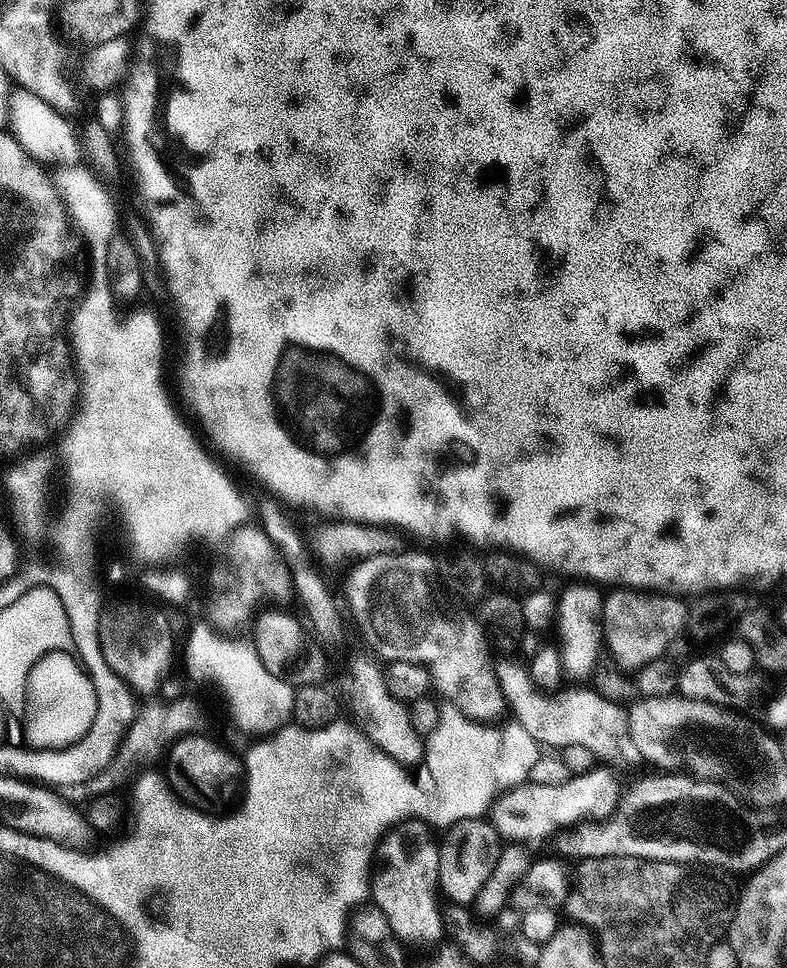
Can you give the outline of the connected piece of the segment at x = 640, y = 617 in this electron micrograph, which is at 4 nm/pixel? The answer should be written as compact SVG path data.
M617 587L602 600L602 640L606 652L621 669L639 670L661 659L667 648L683 634L690 624L690 608L679 596L663 592Z

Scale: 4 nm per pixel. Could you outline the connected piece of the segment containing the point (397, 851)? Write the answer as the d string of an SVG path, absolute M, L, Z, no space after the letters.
M403 820L393 823L376 845L374 871L370 876L370 900L382 910L382 914L386 914L397 941L409 945L435 945L436 937L442 934L442 908L436 905L440 863L438 844L432 841L432 832L422 821Z

